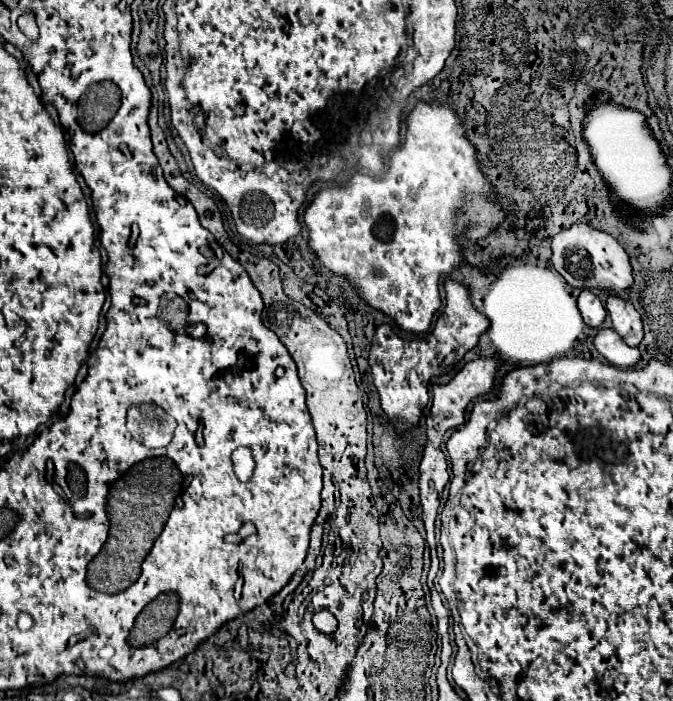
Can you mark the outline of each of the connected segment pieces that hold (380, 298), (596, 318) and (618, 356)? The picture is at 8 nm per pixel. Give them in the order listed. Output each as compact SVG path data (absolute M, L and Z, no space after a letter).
M420 101L408 117L406 143L392 153L388 175L368 177L354 173L348 187L322 189L306 209L304 221L310 229L310 247L326 269L344 275L366 303L390 315L400 329L424 333L440 309L440 275L446 277L464 261L456 239L464 237L476 243L504 221L504 211L492 197L492 185L478 167L476 147L466 139L462 121L452 107L438 101Z
M584 289L578 297L578 309L582 313L582 319L588 327L600 327L604 317L606 317L606 309L602 305L602 301L588 289Z
M600 329L594 337L594 347L616 367L634 367L642 359L640 349L628 347L614 329Z

